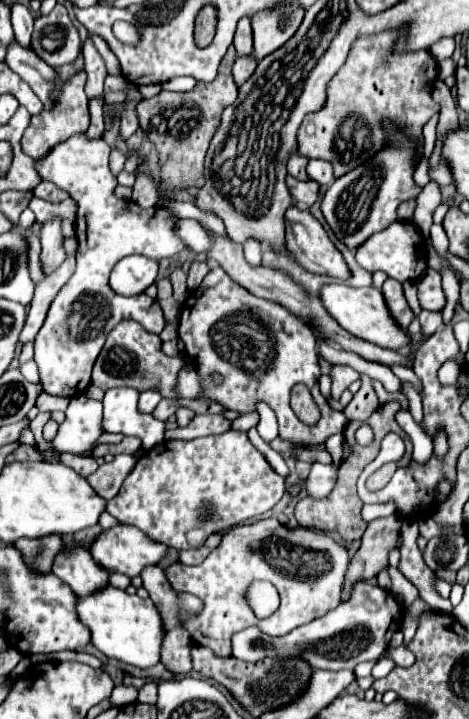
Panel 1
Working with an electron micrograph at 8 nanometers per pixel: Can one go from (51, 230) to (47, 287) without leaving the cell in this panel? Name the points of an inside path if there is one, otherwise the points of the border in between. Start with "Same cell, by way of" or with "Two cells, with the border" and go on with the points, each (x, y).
Two cells, with the border (45, 275), (57, 270), (67, 256)

